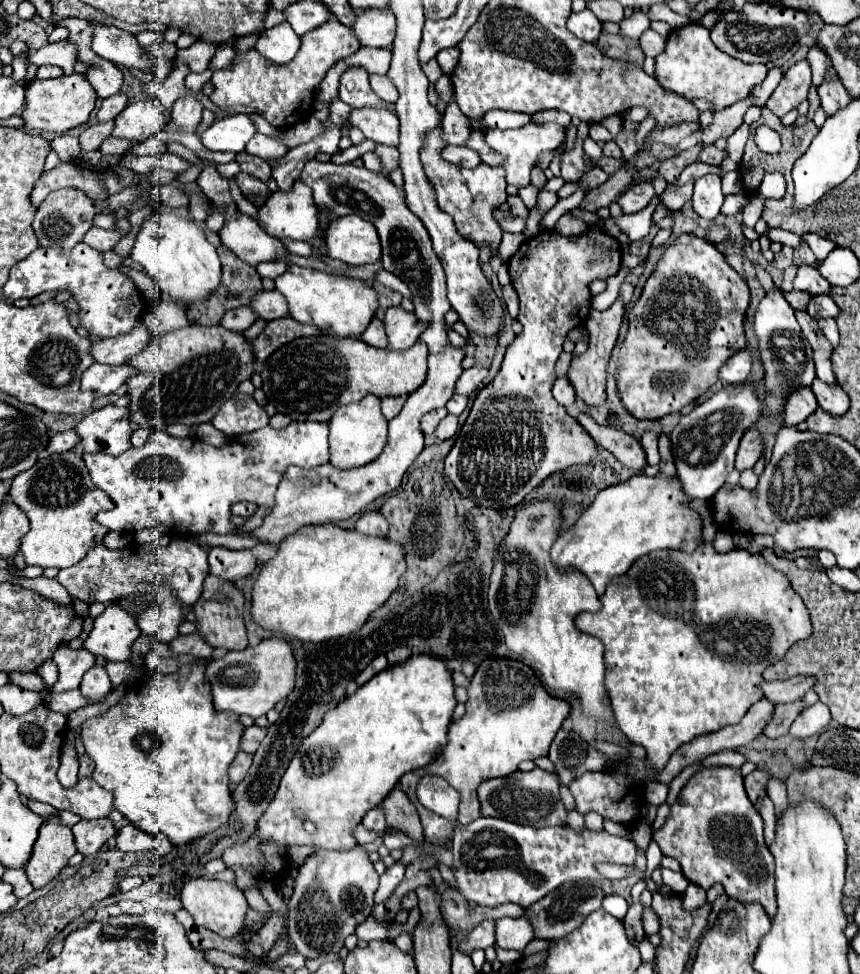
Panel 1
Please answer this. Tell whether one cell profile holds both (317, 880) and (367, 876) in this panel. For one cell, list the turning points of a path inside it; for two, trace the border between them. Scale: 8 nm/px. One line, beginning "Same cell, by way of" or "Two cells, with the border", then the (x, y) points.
Same cell, by way of (342, 877)

